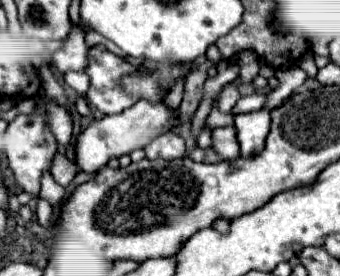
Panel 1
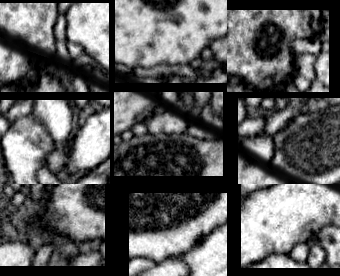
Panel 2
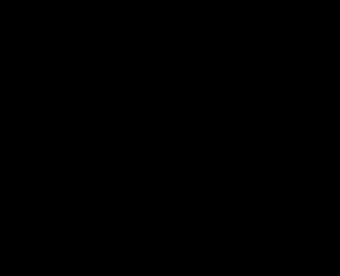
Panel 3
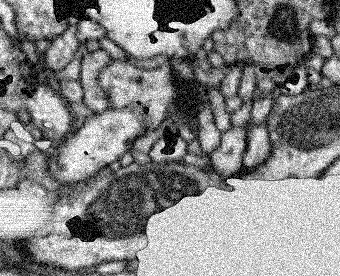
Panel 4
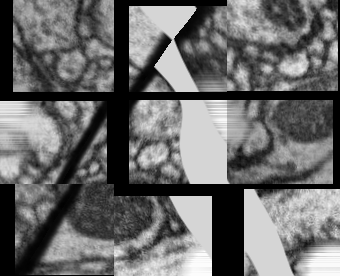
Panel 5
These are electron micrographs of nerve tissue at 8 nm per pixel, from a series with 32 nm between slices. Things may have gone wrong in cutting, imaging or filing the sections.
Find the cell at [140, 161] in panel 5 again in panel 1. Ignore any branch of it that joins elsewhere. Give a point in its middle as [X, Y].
[170, 146]

